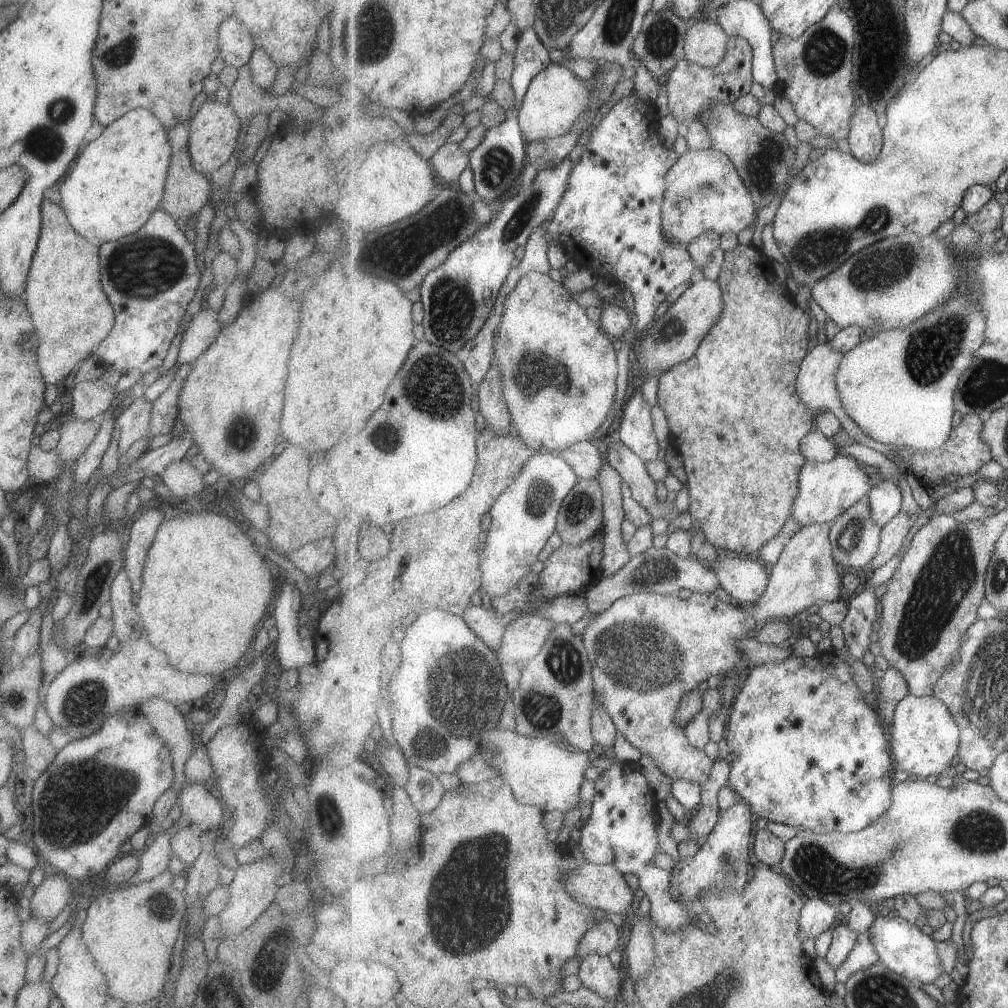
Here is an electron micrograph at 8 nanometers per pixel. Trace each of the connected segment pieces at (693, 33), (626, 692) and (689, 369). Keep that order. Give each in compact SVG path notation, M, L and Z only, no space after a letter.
M713 17L694 23L686 36L686 58L702 67L716 67L725 58L729 37Z
M833 523L802 527L790 538L776 564L770 568L770 581L765 594L752 605L724 603L715 593L696 592L683 599L677 594L640 592L620 598L611 608L595 615L583 630L582 637L594 664L596 700L611 715L618 732L641 754L652 756L659 768L674 781L685 779L706 783L716 763L705 754L705 750L691 744L686 729L676 723L676 713L683 698L711 676L722 674L729 677L742 673L744 677L749 666L739 644L769 621L789 620L813 604L849 598L843 589L843 570L834 557L834 544L830 537Z
M739 245L735 250L725 253L724 263L721 268L718 281L722 286L724 298L724 311L722 317L710 328L707 336L703 339L697 354L681 364L672 366L664 376L661 376L658 387L658 404L664 411L670 430L670 443L685 458L685 471L687 472L687 486L691 503L689 512L692 522L697 530L702 530L706 541L712 544L717 553L736 552L739 554L759 554L759 550L771 540L781 534L787 520L792 518L795 499L800 491L800 476L802 468L806 466L806 456L802 453L802 440L813 430L813 421L816 413L813 412L799 396L795 382L798 382L798 374L802 368L803 361L810 353L809 324L811 316L807 309L798 308L794 296L789 292L786 285L781 283L775 272L771 259L755 245Z

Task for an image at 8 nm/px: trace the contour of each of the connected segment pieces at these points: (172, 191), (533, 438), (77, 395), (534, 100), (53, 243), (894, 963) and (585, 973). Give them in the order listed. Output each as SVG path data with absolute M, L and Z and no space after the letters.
M176 124L166 131L169 144L171 145L171 160L165 179L160 208L175 220L177 218L189 219L197 216L203 205L211 202L211 188L209 178L194 171L188 153L188 128L187 124Z
M528 272L524 274L518 285L514 287L514 291L508 296L504 304L505 312L502 316L501 324L498 326L494 364L501 367L502 381L504 384L504 395L512 414L512 422L518 433L524 438L530 449L539 452L555 452L564 451L566 448L573 446L581 441L591 440L593 434L597 432L597 428L607 420L609 410L615 402L615 392L617 392L617 350L613 348L613 339L599 327L597 322L593 322L587 316L587 310L579 301L571 294L570 290L565 288L564 284L555 282L549 274L541 274L541 272Z
M103 379L75 383L71 390L72 416L75 419L100 419L115 398L116 392Z
M549 65L531 81L524 102L521 104L518 119L525 139L527 142L536 143L566 135L574 127L574 124L578 122L578 119L586 114L586 109L590 108L591 99L591 89L567 65Z
M43 198L40 207L41 228L27 273L23 298L32 320L33 331L39 339L36 361L42 379L45 384L60 386L65 376L75 368L75 364L93 354L99 341L109 334L113 326L114 312L99 282L98 243L88 241L71 228L60 203Z
M891 914L889 916L877 915L873 926L868 930L871 940L883 961L893 972L906 976L909 980L917 980L923 984L933 984L941 974L941 958L939 958L938 942L925 934L921 928L912 922Z
M592 954L579 963L579 977L583 986L606 998L611 1006L621 994L621 969L615 968L607 956L598 954Z

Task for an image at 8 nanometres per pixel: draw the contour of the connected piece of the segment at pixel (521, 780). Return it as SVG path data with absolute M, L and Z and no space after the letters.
M516 730L489 732L487 746L488 761L496 768L498 776L512 786L515 796L524 805L541 807L544 812L558 810L564 815L582 803L581 784L585 782L585 770L593 755L577 752L556 739L526 737Z

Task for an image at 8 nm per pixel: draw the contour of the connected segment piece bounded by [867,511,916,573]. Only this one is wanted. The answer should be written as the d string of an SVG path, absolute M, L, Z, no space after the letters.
M901 511L884 526L879 552L870 562L867 573L887 564L901 550L911 528L915 526L915 519L915 516Z

